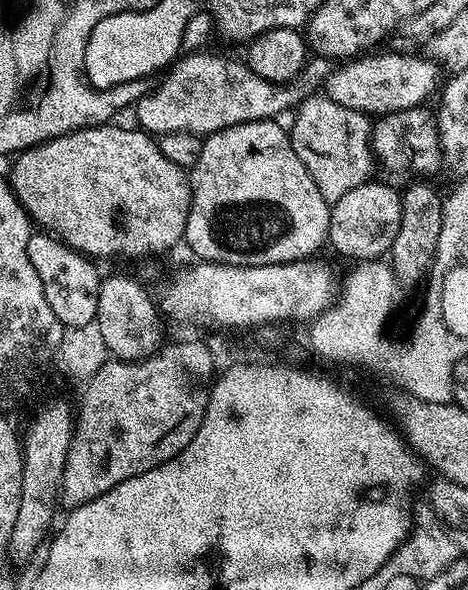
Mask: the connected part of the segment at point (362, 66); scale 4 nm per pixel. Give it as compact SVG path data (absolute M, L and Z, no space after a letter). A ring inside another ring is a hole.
M368 52L363 56L341 61L333 69L323 87L329 98L369 116L383 116L423 106L429 101L427 98L432 93L434 95L437 93L442 82L442 78L440 80L442 70L431 57L419 58L416 54L372 53L376 52Z

